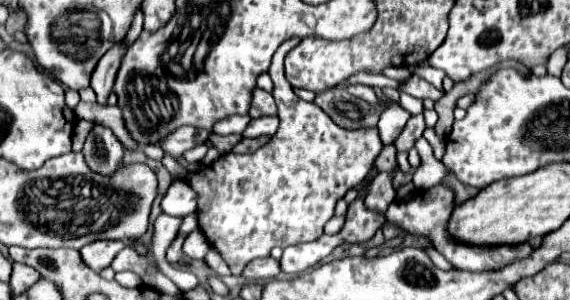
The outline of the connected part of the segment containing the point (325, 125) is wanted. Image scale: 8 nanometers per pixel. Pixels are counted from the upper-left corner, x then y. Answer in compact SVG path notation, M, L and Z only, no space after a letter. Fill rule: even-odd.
M300 38L286 40L276 50L270 66L274 82L272 96L278 104L280 128L278 132L254 154L224 154L204 170L178 176L188 182L198 194L198 226L206 236L206 242L224 258L230 272L240 276L244 266L254 258L270 256L274 246L288 248L300 242L312 242L324 234L324 224L334 216L336 202L354 186L362 184L368 170L372 170L376 156L380 154L378 130L346 130L332 122L316 104L300 100L288 80L284 78L284 56L300 42Z

